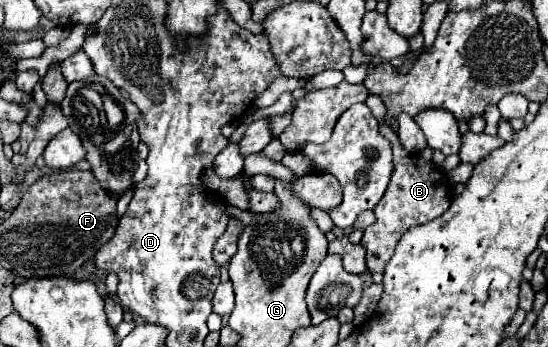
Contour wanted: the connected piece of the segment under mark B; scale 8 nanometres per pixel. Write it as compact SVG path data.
M393 142L393 164L395 168L391 174L391 182L385 190L385 196L381 198L379 206L373 210L377 220L369 228L365 228L361 238L361 244L367 250L367 256L365 256L367 270L371 274L385 270L385 264L393 256L393 250L401 240L401 236L407 232L407 228L441 216L451 204L447 174L439 166L435 166L431 160L423 160L419 154L411 154L403 146Z

